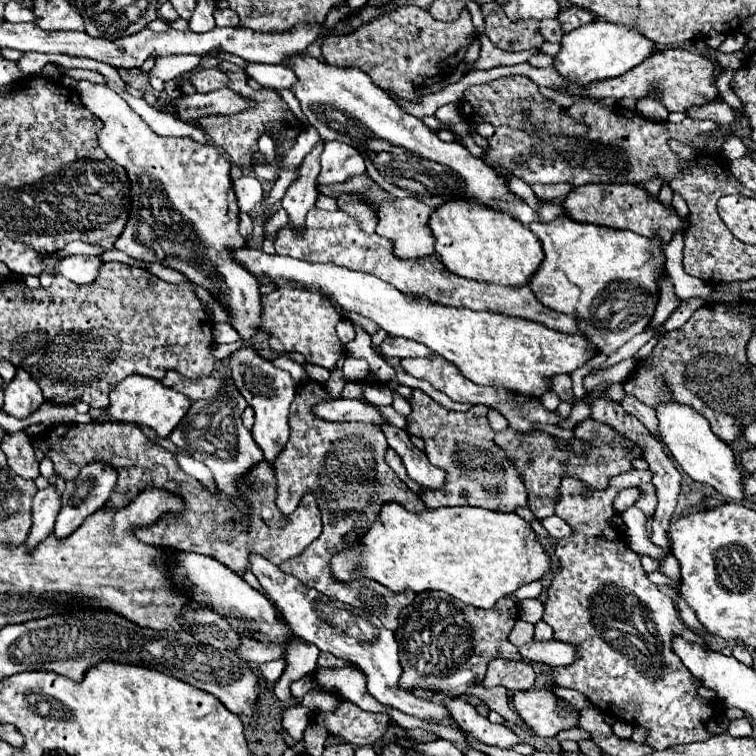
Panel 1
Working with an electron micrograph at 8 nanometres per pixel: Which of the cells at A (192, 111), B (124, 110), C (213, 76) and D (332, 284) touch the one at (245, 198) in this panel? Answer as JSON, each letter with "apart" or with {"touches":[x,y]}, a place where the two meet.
{"A":"apart","B":{"touches":[236,196]},"C":"apart","D":"apart"}

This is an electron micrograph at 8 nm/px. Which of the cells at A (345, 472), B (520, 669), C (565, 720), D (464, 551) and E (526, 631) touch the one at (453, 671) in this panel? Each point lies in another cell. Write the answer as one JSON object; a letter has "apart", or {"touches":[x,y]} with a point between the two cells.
{"A":{"touches":[401,610]},"B":{"touches":[486,672]},"C":{"touches":[522,720]},"D":{"touches":[461,600]},"E":{"touches":[510,633]}}

